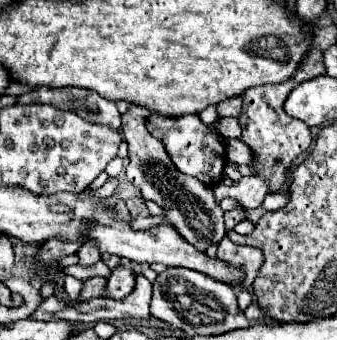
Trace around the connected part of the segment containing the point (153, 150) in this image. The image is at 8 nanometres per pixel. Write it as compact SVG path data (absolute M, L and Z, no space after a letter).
M131 106L127 114L123 114L123 138L129 144L129 164L127 164L127 178L133 182L141 192L143 198L151 198L163 208L161 216L147 216L143 220L133 220L131 228L135 230L147 230L157 224L171 224L183 240L205 252L211 244L219 244L219 240L225 236L225 224L223 224L223 210L215 200L213 188L207 188L199 180L181 174L175 164L171 164L171 158L167 156L163 144L153 138L145 128L145 114L149 110Z

